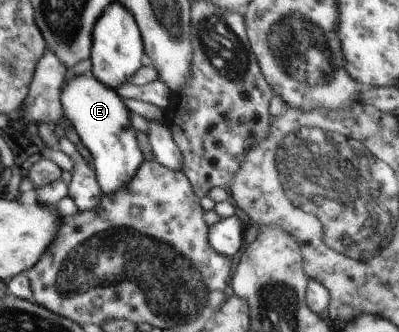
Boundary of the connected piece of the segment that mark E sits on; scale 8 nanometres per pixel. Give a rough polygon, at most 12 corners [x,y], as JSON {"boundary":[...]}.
{"boundary":[[94,75],[61,90],[103,195],[145,160],[130,110]]}

